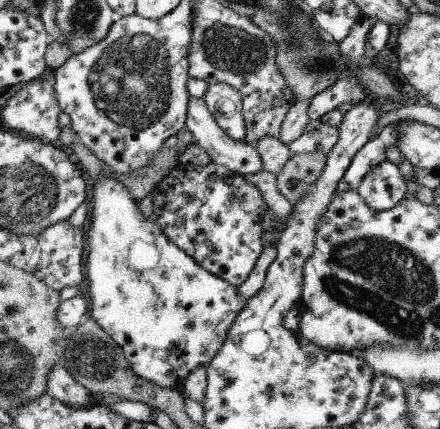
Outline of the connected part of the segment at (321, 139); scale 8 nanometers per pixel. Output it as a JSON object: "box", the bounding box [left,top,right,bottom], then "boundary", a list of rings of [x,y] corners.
{"box":[289,120,339,155],"boundary":[[[310,120],[304,132],[289,144],[292,155],[307,152],[323,152],[327,155],[338,140],[339,130],[321,120]]]}

